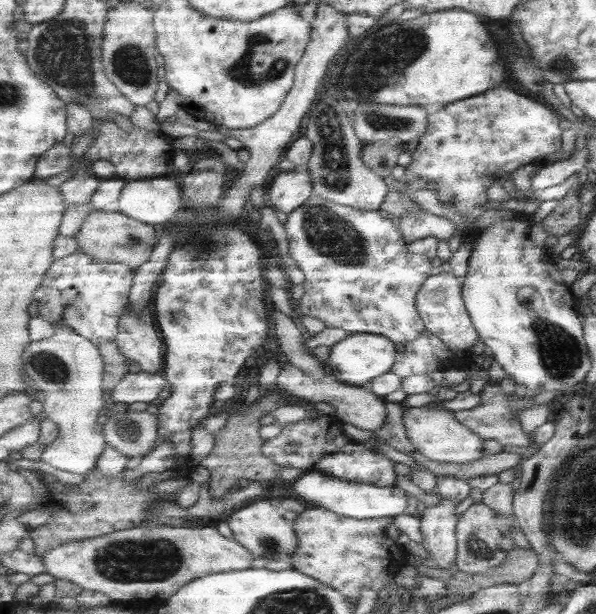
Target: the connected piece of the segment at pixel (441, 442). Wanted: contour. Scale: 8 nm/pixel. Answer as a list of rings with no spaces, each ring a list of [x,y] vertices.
[[[409,407],[404,412],[404,428],[417,452],[433,462],[445,464],[468,464],[484,457],[483,442],[477,434],[471,433],[455,420],[452,411],[436,407]]]

